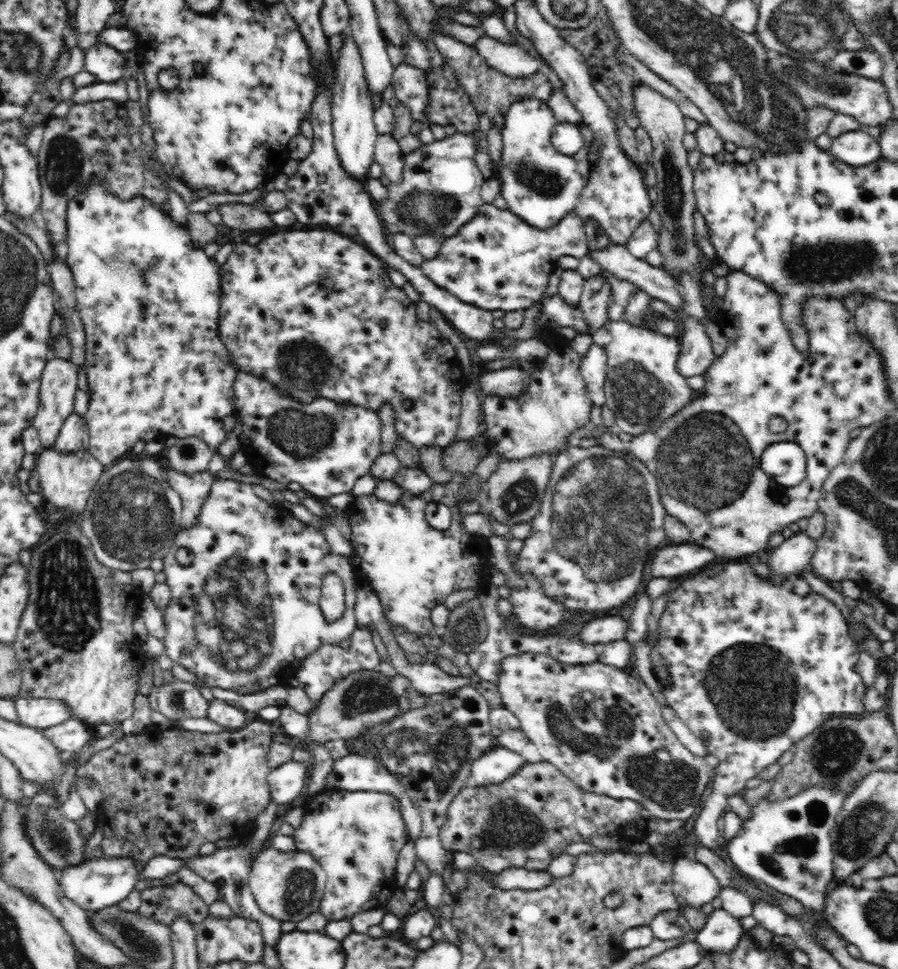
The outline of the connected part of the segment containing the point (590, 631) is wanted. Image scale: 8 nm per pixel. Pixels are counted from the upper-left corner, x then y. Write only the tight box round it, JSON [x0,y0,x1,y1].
[578,613,629,644]

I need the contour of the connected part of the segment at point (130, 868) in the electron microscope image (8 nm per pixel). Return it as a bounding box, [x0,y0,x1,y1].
[56,857,142,912]

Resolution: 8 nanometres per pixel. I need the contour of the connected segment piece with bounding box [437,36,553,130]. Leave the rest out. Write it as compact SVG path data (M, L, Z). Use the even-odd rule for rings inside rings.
M450 36L438 40L437 48L443 55L445 62L454 70L458 83L468 93L477 112L480 114L482 112L486 113L492 124L497 126L499 130L504 128L505 112L513 102L526 97L536 97L547 102L551 97L553 87L548 81L546 73L538 71L534 72L532 76L526 76L525 78L506 76L486 64L486 61L479 55L474 46L467 45Z

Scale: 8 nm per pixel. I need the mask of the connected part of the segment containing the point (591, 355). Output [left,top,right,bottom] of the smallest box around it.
[581,343,608,408]

